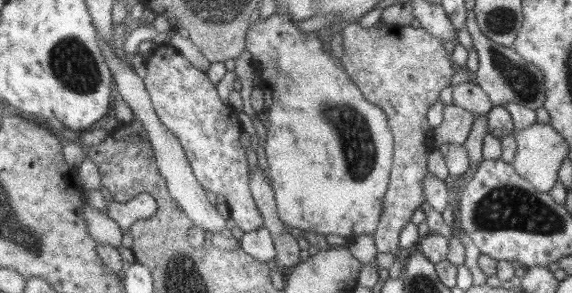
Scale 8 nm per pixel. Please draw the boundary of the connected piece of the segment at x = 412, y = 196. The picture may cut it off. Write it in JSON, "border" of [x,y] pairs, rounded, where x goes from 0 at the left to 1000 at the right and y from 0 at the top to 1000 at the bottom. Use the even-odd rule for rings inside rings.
{"border":[[[670,68],[652,85],[652,96],[633,96],[624,72],[610,75],[594,113],[600,140],[600,191],[594,198],[603,246],[628,297],[635,328],[661,362],[675,389],[677,416],[689,478],[687,560],[682,580],[682,618],[670,679],[670,717],[664,758],[652,816],[659,863],[698,874],[698,805],[705,775],[719,758],[722,724],[743,683],[738,614],[747,594],[747,539],[755,512],[753,447],[759,440],[747,416],[747,375],[757,362],[771,307],[788,287],[790,259],[802,235],[790,212],[788,184],[778,171],[773,137],[750,116],[734,92],[675,82]]]}

